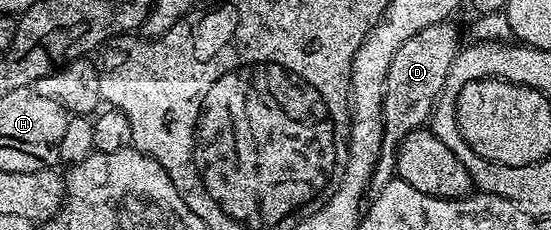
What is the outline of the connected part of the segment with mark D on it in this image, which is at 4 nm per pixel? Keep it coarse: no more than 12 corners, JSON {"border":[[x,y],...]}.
{"border":[[458,31],[408,37],[384,85],[375,188],[395,178],[399,141],[434,114]]}

